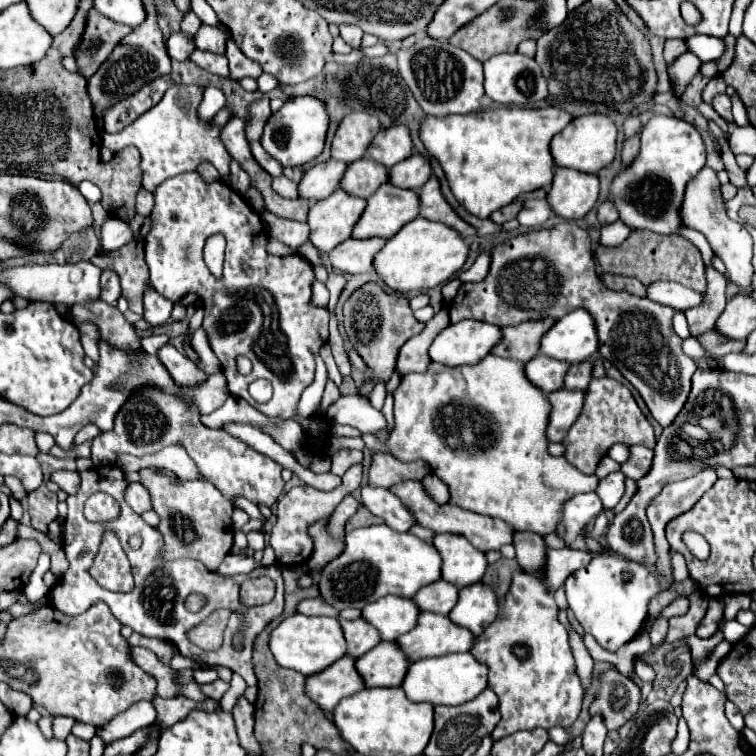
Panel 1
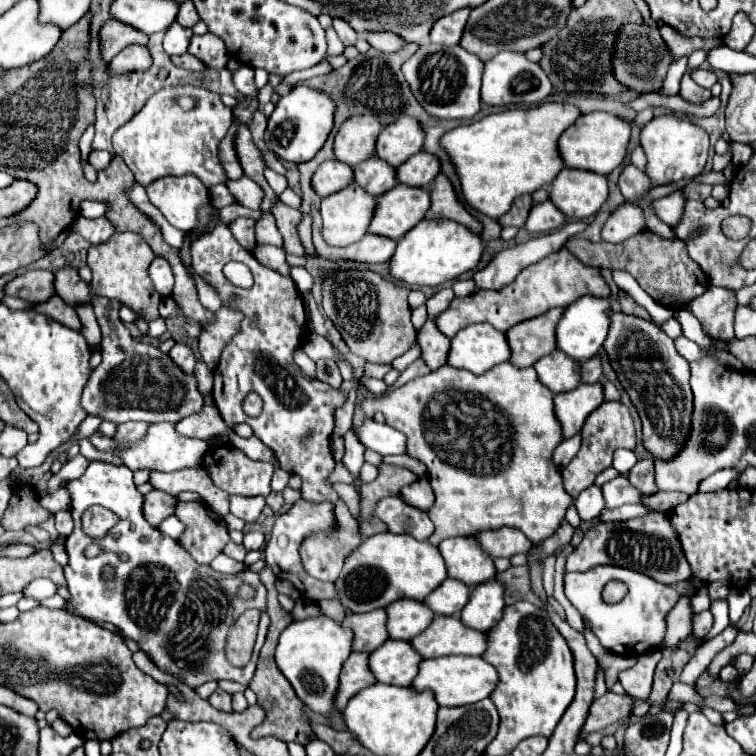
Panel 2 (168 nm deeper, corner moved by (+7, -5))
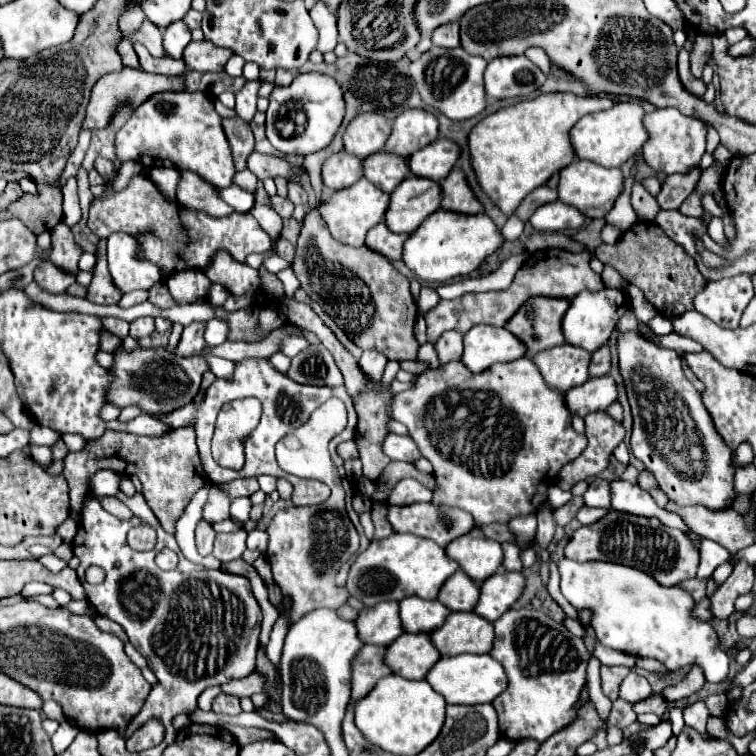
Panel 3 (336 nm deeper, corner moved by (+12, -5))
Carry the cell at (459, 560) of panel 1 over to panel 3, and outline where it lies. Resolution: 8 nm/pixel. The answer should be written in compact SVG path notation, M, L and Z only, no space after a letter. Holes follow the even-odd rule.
M480 529L458 537L446 545L446 555L454 559L472 581L484 581L502 563L502 547L498 541L488 539Z

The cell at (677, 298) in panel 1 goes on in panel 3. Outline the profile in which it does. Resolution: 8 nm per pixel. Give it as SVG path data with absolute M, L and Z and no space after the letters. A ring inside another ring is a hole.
M730 277L730 279L710 281L704 287L704 291L694 297L694 309L700 311L702 315L706 315L716 325L722 325L724 329L736 329L738 321L742 317L742 311L752 297L754 297L754 287L752 287L750 277Z

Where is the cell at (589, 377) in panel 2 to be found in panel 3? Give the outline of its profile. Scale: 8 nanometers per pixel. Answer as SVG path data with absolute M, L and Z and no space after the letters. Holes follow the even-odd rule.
M604 345L592 355L588 373L590 373L590 377L602 377L602 375L608 375L608 371L610 371L610 351Z

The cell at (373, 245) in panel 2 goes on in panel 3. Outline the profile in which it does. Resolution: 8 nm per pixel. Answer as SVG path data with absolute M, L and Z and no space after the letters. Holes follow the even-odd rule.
M378 223L376 227L372 227L366 235L366 247L388 257L388 259L400 259L402 257L402 245L406 241L408 235L396 235L392 231L388 231L388 227L384 223Z

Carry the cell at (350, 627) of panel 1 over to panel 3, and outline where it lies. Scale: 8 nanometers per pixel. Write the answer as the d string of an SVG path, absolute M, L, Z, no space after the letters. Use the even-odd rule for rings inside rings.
M382 601L380 605L368 609L364 607L356 617L356 629L362 639L362 643L370 645L390 645L392 639L400 637L404 631L400 629L400 617L398 617L398 603Z

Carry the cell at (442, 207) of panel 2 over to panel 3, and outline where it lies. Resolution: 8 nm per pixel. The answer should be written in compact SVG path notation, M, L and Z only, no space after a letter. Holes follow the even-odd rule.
M454 167L448 173L448 177L442 179L440 187L442 187L442 203L440 203L442 209L454 213L466 213L466 215L478 215L484 211L482 205L472 195L470 187L466 185L464 173L458 167Z

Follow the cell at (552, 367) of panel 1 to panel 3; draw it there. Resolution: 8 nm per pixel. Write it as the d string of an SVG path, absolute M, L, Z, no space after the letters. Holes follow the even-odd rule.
M568 343L544 349L532 357L536 367L540 369L548 387L566 393L572 387L582 385L588 379L588 363L590 353Z

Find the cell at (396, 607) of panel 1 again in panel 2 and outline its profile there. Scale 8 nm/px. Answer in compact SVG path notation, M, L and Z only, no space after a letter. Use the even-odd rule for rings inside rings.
M399 599L387 607L387 629L393 639L403 639L411 641L417 633L423 633L435 613L423 603L423 601L409 601L409 599Z

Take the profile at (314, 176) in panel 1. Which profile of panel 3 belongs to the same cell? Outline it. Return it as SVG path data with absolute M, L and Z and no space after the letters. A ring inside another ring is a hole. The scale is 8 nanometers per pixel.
M334 153L322 165L322 181L330 191L340 191L362 177L362 159L350 153Z

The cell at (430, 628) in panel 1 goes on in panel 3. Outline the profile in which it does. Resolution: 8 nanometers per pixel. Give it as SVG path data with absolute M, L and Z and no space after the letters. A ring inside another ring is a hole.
M450 613L446 623L430 633L432 645L442 657L452 657L460 653L482 655L492 649L494 627L492 623L476 617L476 613Z

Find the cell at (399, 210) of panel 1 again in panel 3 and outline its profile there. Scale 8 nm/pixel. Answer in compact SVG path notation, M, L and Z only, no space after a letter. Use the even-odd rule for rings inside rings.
M406 177L390 195L384 223L394 233L410 235L436 209L440 209L440 185L424 177Z

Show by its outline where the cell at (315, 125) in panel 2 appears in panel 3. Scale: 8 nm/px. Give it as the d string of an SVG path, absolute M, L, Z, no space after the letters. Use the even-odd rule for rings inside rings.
M302 73L290 87L274 87L266 111L266 137L284 155L310 155L330 145L344 119L344 97L340 85L328 75Z

